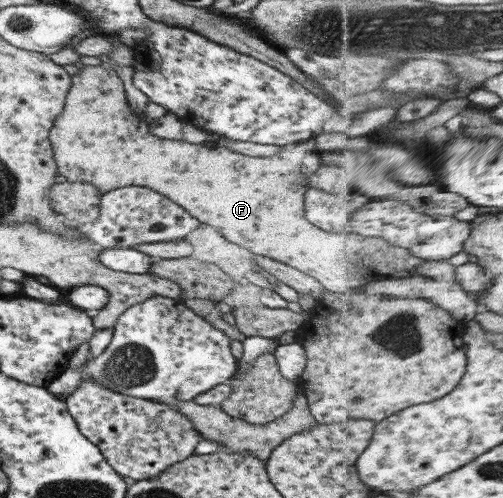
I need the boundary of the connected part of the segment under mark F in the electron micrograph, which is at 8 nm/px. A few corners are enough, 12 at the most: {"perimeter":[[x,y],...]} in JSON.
{"perimeter":[[111,63],[70,76],[57,175],[149,187],[254,257],[345,269],[304,216],[313,137],[267,157],[149,132]]}

